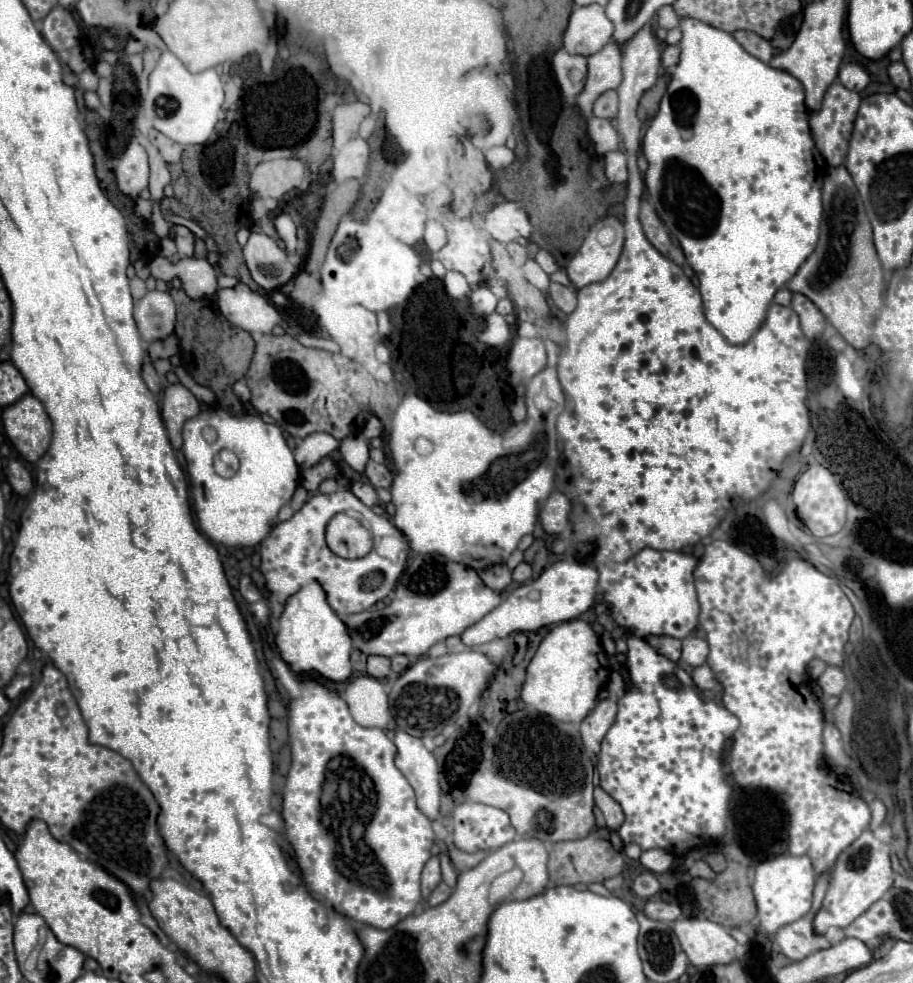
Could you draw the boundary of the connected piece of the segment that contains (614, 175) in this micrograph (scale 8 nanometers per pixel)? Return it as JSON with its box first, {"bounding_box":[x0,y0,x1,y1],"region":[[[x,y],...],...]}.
{"bounding_box":[605,151,627,183],"region":[[[623,151],[605,153],[605,175],[611,183],[627,181],[627,157]]]}

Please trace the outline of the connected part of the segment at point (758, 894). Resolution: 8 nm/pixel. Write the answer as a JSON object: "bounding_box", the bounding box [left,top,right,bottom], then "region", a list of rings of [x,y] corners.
{"bounding_box":[753,853,817,935],"region":[[[781,853],[767,857],[755,865],[755,881],[753,881],[753,895],[757,901],[757,917],[761,927],[773,935],[775,929],[797,921],[805,917],[811,911],[813,903],[813,887],[817,881],[817,873],[811,865],[811,859],[801,855],[791,855],[791,853]]]}

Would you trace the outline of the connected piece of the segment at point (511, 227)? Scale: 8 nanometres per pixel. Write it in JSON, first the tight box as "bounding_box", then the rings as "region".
{"bounding_box":[485,201,531,243],"region":[[[505,201],[495,205],[485,217],[485,229],[491,233],[493,239],[501,243],[511,243],[519,237],[529,237],[531,223],[517,201]]]}

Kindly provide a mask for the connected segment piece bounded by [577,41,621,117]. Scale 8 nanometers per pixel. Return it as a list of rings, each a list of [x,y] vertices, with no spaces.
[[[611,41],[599,53],[591,55],[587,63],[589,63],[587,81],[583,91],[577,95],[577,107],[585,117],[591,115],[593,103],[601,93],[609,89],[617,89],[621,81],[621,51]]]

